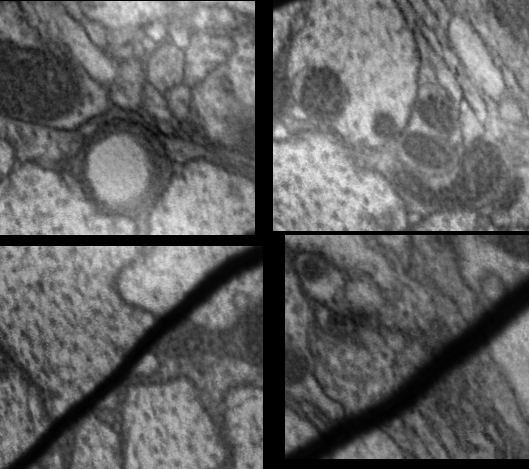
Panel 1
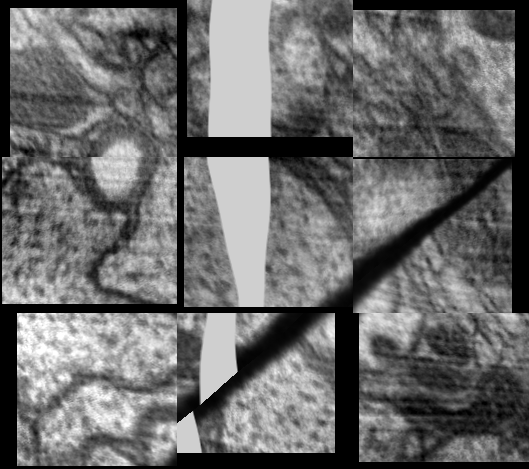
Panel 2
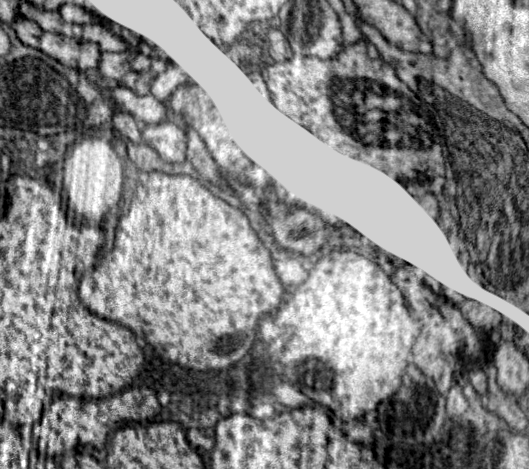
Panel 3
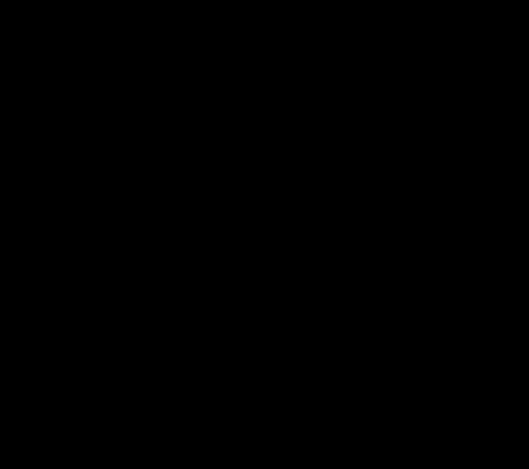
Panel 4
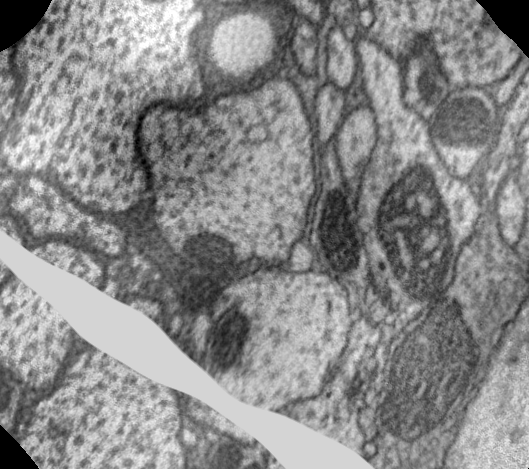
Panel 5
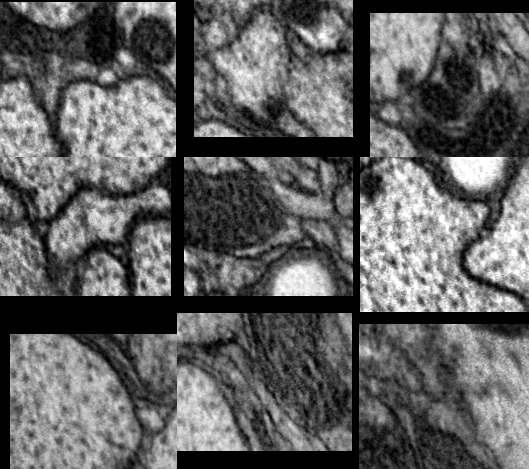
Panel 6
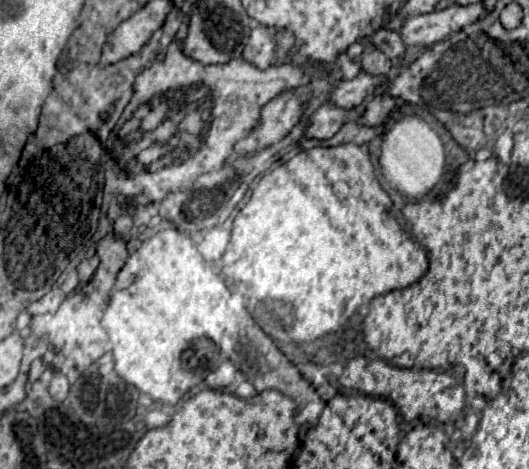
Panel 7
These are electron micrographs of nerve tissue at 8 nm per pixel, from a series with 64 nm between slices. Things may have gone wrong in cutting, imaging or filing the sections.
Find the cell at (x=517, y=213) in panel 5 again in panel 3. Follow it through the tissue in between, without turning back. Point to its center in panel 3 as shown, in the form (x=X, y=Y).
(x=394, y=23)

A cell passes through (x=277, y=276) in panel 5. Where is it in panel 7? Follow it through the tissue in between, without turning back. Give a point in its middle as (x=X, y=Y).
(x=169, y=324)

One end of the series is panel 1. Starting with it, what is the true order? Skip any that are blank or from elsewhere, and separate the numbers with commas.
1, 2, 6, 3, 7, 5

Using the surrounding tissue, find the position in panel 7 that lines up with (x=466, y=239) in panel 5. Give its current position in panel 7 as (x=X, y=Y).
(x=127, y=93)

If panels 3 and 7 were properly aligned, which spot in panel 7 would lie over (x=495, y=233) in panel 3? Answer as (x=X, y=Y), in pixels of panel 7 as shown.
(x=46, y=249)

